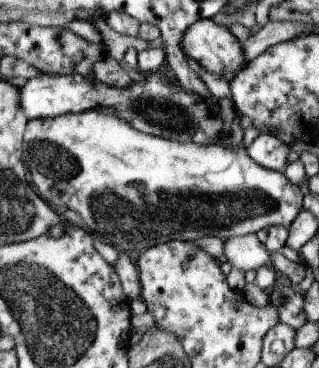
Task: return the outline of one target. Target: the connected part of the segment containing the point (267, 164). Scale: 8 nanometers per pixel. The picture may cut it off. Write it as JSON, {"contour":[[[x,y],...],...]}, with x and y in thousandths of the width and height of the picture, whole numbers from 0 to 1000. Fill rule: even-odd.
{"contour":[[[859,364],[809,372],[771,402],[771,416],[818,454],[881,467],[900,448],[900,424],[912,402],[881,386]]]}

